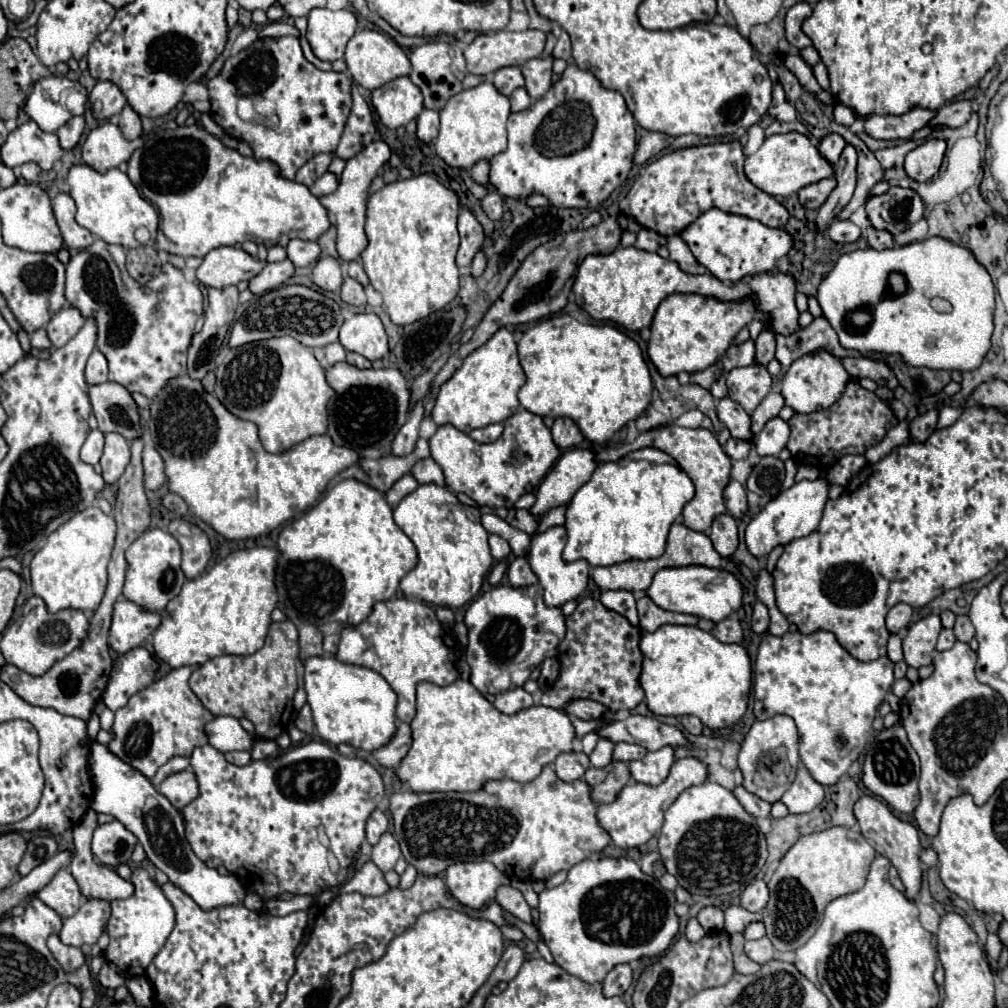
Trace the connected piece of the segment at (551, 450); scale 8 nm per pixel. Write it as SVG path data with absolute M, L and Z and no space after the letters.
M527 410L515 412L503 426L505 430L501 438L491 444L475 442L469 434L451 424L441 426L431 436L431 458L441 466L445 484L451 492L465 492L479 506L511 508L519 496L537 490L549 468L561 456L561 450L553 442L551 430L543 424L541 416Z

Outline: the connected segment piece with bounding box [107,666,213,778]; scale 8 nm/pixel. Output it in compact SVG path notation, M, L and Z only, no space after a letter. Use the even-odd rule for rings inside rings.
M189 666L171 670L167 676L139 690L129 698L127 706L115 712L115 724L111 728L113 740L107 744L107 748L147 778L153 778L157 768L163 766L169 758L191 756L195 746L207 744L203 726L213 718L213 714L189 688L189 676L193 670Z

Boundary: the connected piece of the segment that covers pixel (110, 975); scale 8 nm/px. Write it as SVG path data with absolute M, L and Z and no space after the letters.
M105 962L103 968L101 968L101 972L99 972L99 982L105 988L119 988L119 986L125 984L125 978L119 972L119 968L115 968L115 964Z

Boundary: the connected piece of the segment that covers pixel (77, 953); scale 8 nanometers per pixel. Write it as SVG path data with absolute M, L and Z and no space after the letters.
M51 936L47 940L47 946L49 950L53 952L55 960L63 966L65 972L73 972L77 968L81 968L85 964L85 954L81 952L81 948L75 948L75 946L65 946L59 936Z

